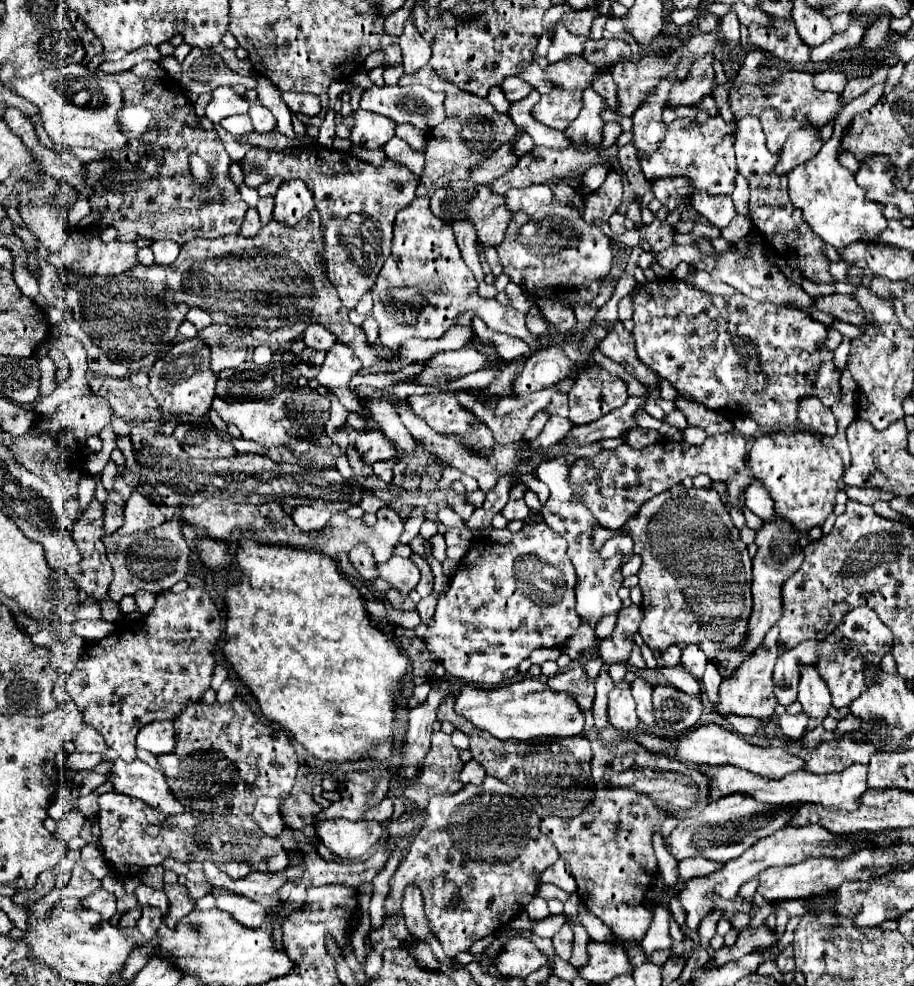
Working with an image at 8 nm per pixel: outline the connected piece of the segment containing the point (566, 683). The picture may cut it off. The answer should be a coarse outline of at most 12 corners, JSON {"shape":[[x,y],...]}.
{"shape":[[581,666],[549,678],[555,692],[571,692],[585,710],[591,708],[595,686]]}

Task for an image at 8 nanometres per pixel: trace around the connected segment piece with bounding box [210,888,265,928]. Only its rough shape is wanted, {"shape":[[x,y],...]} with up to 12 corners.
{"shape":[[223,889],[210,892],[217,908],[239,924],[257,928],[265,910]]}

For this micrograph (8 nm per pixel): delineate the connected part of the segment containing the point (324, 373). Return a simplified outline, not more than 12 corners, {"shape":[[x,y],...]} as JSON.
{"shape":[[345,344],[327,352],[317,382],[349,412],[363,408],[347,384],[361,360]]}

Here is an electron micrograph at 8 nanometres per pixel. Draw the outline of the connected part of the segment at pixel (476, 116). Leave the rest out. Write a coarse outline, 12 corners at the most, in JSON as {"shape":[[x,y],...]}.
{"shape":[[429,66],[409,78],[445,94],[427,134],[417,196],[431,196],[505,144],[517,126]]}

